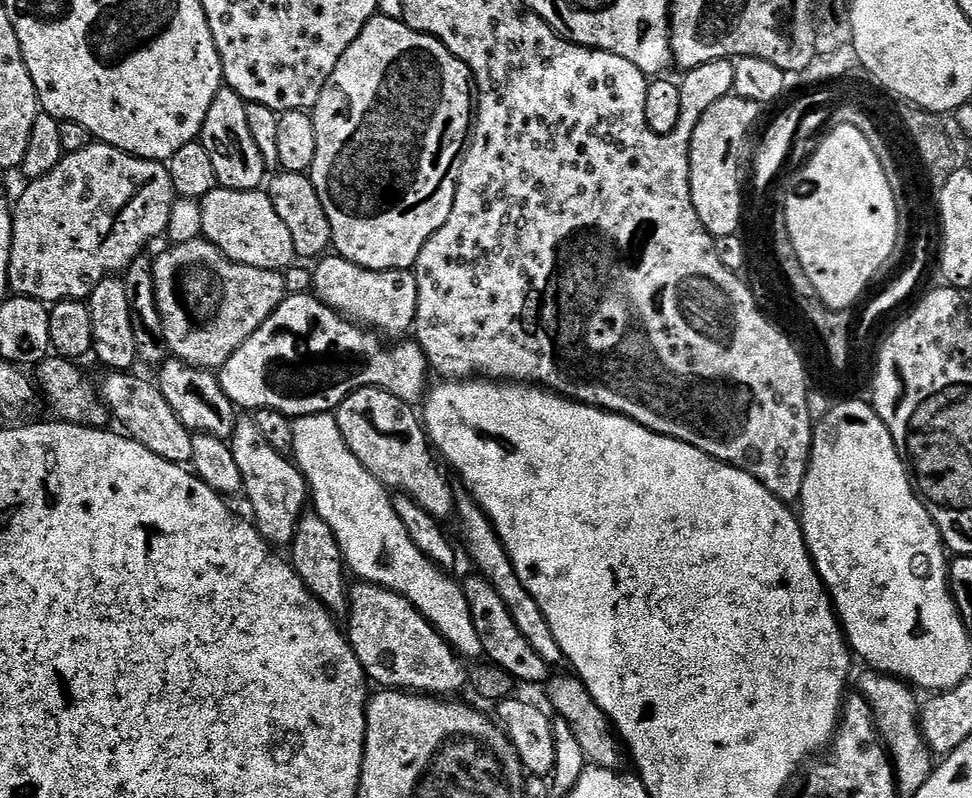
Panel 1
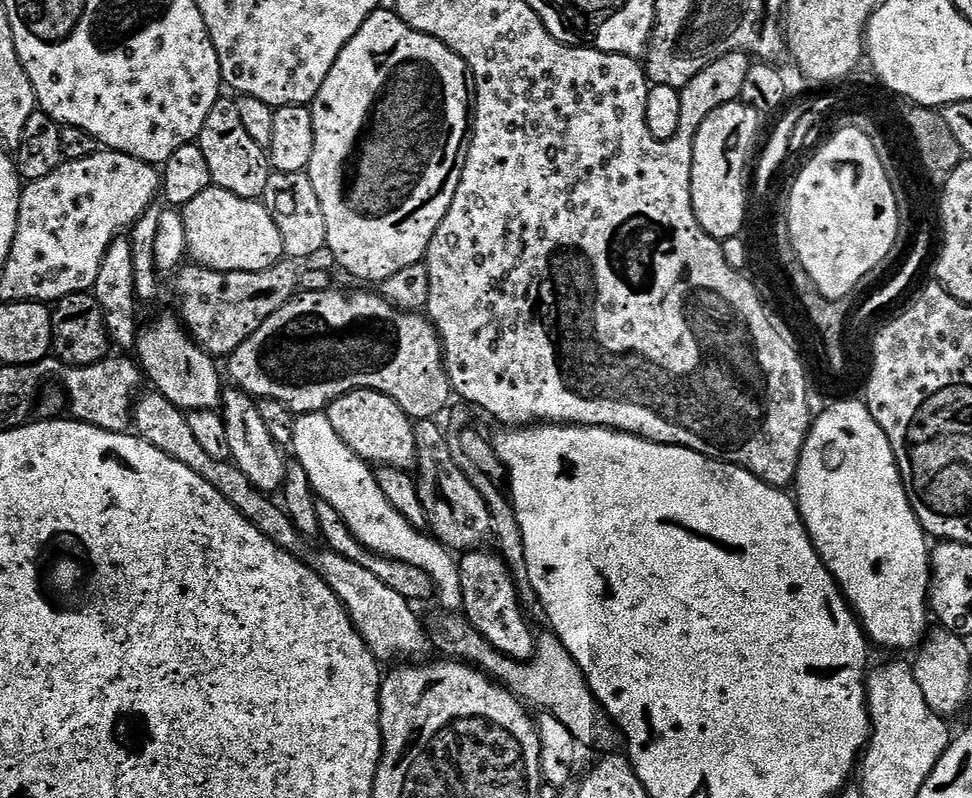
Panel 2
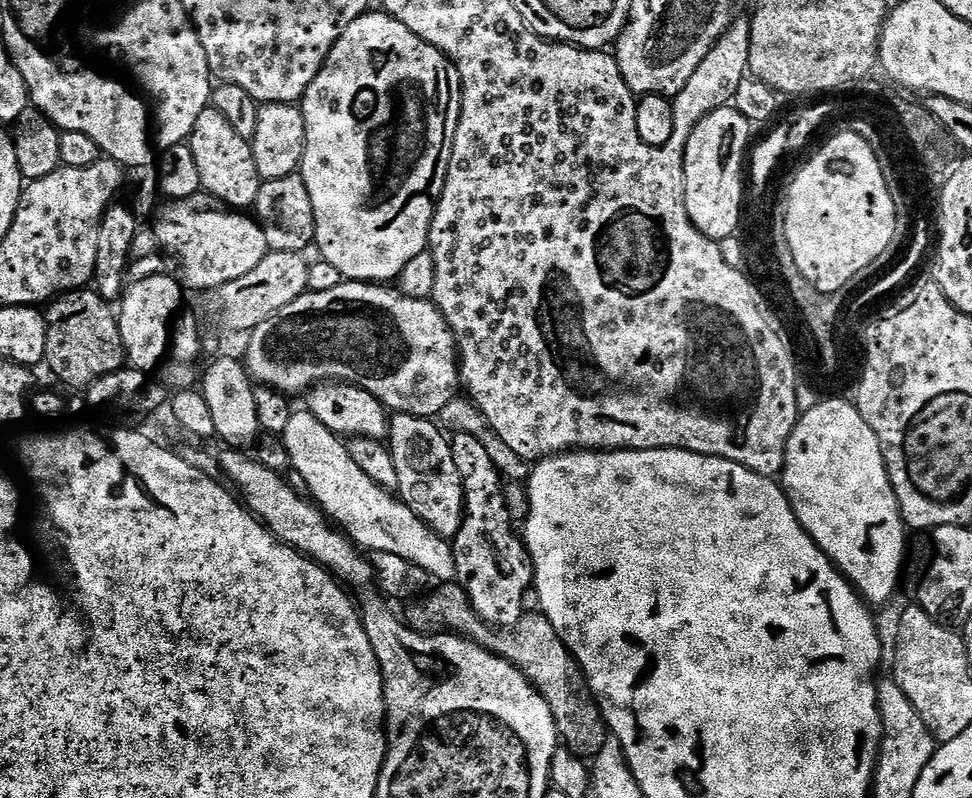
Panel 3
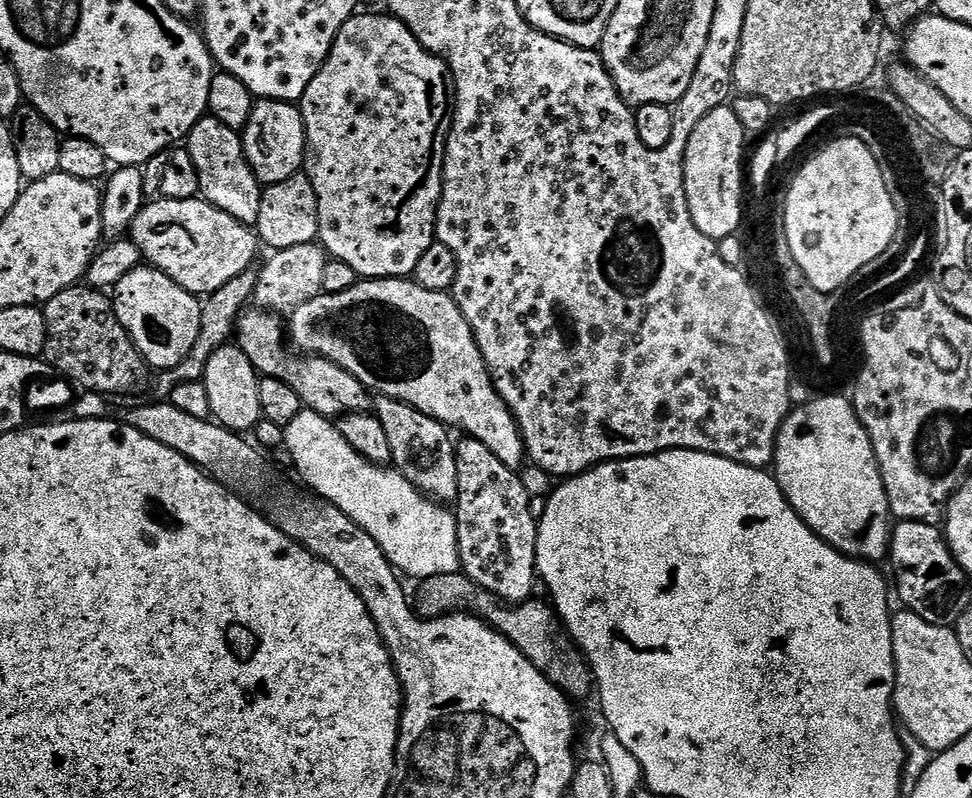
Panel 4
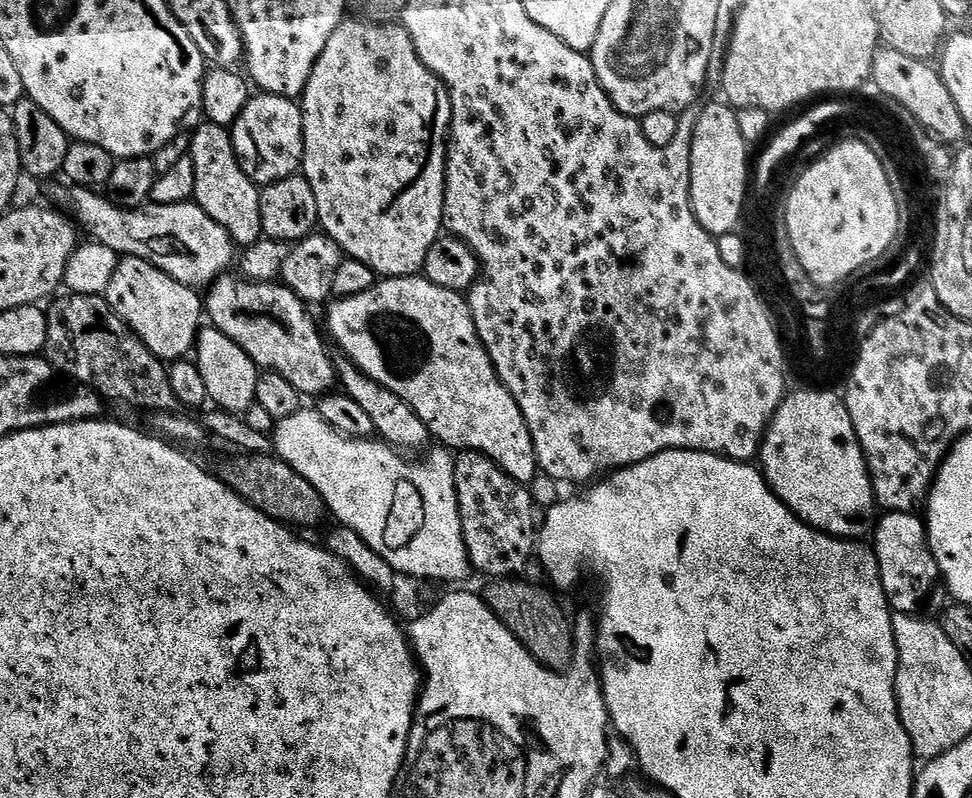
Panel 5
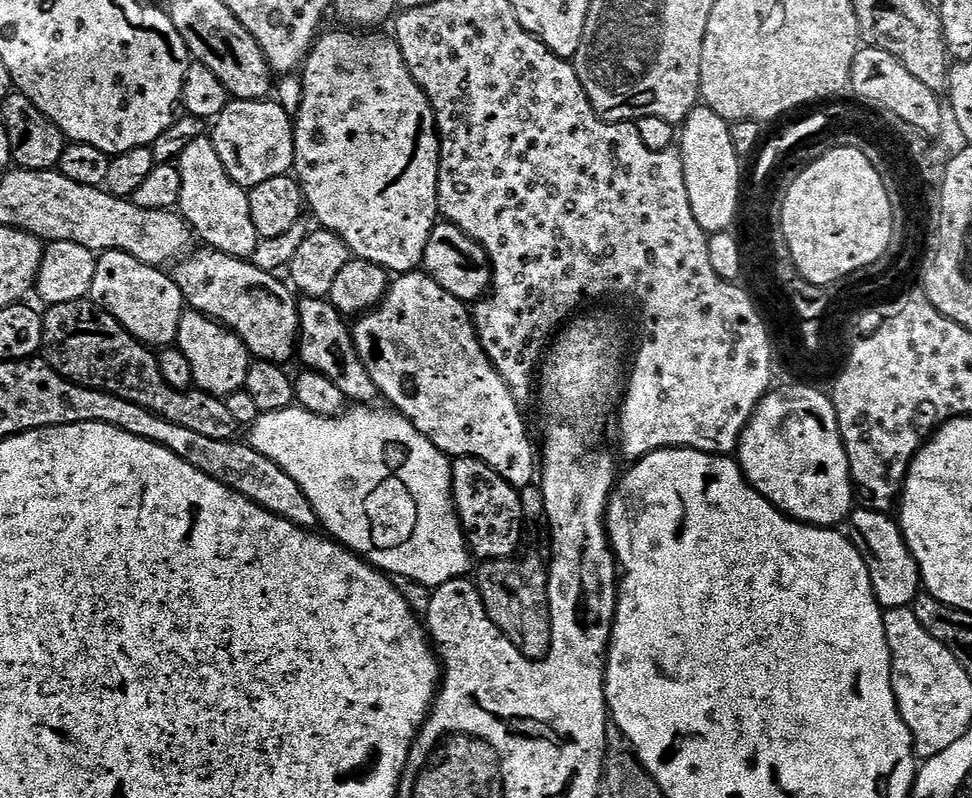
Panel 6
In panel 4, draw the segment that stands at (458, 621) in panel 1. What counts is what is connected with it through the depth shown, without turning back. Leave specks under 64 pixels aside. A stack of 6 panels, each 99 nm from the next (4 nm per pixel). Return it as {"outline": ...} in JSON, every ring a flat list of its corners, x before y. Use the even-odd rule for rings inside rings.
{"outline":[[307,410,300,412,288,424,284,442,301,478,309,484,305,485,358,522,382,546,397,573,423,578,461,571,455,515,417,489,400,471,385,470,358,455,350,442,338,434,329,417]]}

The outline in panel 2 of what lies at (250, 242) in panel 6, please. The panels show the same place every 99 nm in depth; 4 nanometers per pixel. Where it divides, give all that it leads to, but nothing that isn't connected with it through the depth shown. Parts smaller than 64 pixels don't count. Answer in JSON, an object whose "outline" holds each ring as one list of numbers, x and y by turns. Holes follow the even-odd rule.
{"outline":[[221,98,216,101,202,126,198,143,202,154,206,154,206,166,210,166,215,187,230,190,230,194,238,194,238,198,247,200,260,200,263,197,270,175,270,160,265,149,260,148,250,134,246,134,246,126,242,126,235,99]]}

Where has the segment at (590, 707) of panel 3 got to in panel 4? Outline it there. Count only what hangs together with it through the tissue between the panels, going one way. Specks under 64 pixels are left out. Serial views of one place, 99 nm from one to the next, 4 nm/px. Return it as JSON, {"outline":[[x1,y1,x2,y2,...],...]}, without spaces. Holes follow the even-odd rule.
{"outline":[[451,572,441,576,425,576,419,581,416,593,411,593,410,604,421,620,433,620,438,614,436,600,444,610,460,610,467,605,475,615,481,617,496,632,500,632,535,666,540,673,548,679,552,685,559,688,565,696,573,701,584,700,588,695,593,695,594,681,592,670,588,661,584,659,584,653,572,642,571,636,564,630,560,623,560,617,556,615,551,603,544,604,537,598,529,598,523,604,509,606,503,600,499,600,487,592,485,588,473,587,472,592,464,596,464,584,466,580,460,572]]}

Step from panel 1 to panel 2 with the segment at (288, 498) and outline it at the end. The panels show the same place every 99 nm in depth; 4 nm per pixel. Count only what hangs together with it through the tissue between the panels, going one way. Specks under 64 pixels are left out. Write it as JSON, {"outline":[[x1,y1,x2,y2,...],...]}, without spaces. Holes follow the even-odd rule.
{"outline":[[232,386,223,393,222,415,226,426,226,442,228,456,233,464,246,474,246,478,263,494,279,493,284,487,284,461,280,456,281,449,270,438,266,424,262,422,262,414,257,401,246,392]]}

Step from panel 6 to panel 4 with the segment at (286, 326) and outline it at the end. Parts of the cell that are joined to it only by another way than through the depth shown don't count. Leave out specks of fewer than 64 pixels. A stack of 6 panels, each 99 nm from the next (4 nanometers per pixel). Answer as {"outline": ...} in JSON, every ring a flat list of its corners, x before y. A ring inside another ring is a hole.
{"outline":[[259,306,245,307,235,323,234,332,235,343,244,351,246,358,250,358,257,373,286,382,286,386,292,387,298,398,302,398,307,411,335,418,347,412,366,412,373,407,374,400,369,389,364,388,354,374,321,356,297,354,289,350,286,347,286,328,277,313]]}

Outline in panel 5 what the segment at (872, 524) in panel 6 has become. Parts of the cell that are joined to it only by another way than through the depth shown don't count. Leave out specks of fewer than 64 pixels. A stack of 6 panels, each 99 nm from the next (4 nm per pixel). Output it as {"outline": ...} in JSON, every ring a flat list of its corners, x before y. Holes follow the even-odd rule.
{"outline":[[885,511,883,513,884,517,877,519,874,524,874,531,870,536,870,547,873,552,876,553,876,557,878,558,878,570,880,571,880,577,882,578,882,590,886,590,886,598,888,599,888,607,892,609,893,613,909,613,916,614,920,611,920,603,923,602,924,599,927,598,928,595,931,594,932,591,935,590,936,584,938,588,938,581,941,579,940,571,938,570,938,566,936,565,936,559,934,558,934,554,930,550,930,546,928,545,928,530,923,519,920,520,916,517,917,513,915,511,911,512,890,512]]}

